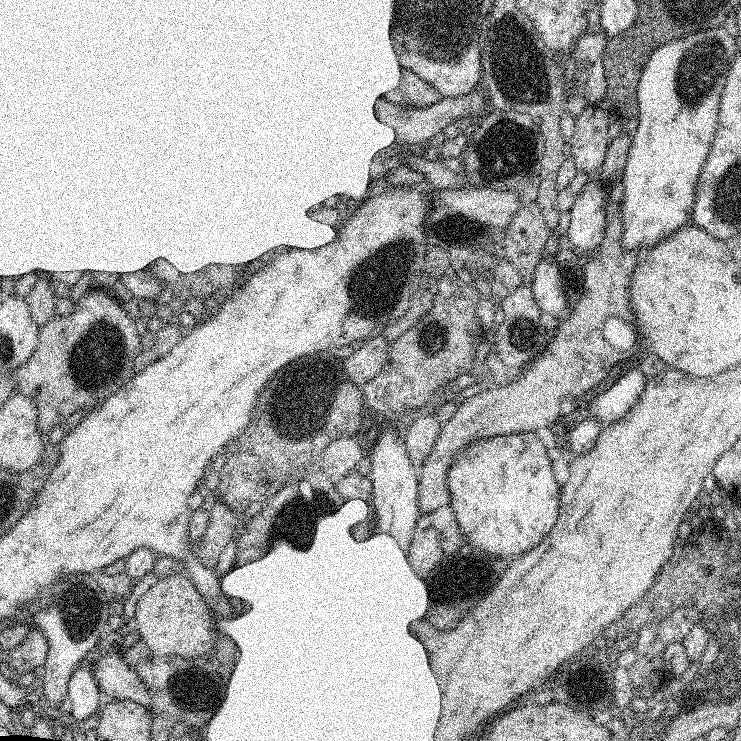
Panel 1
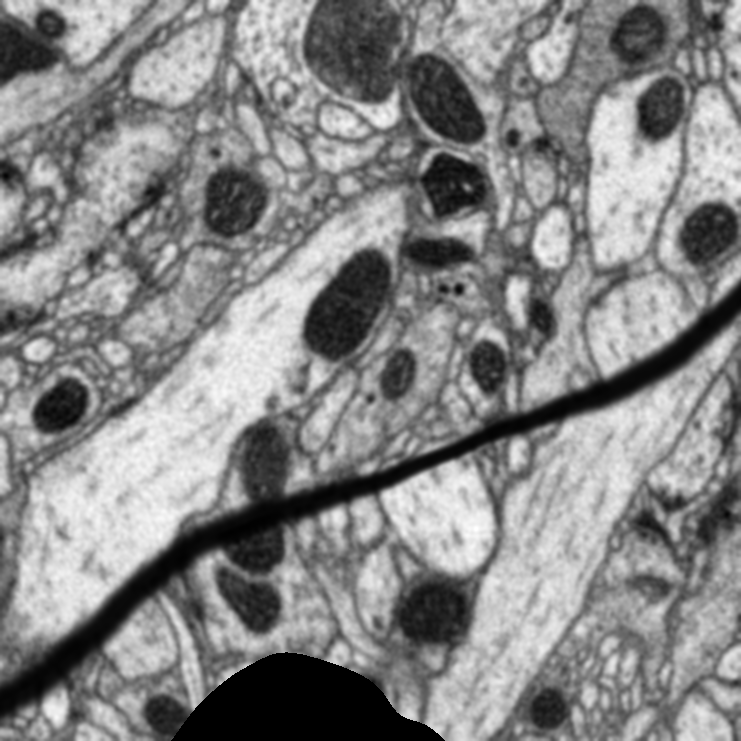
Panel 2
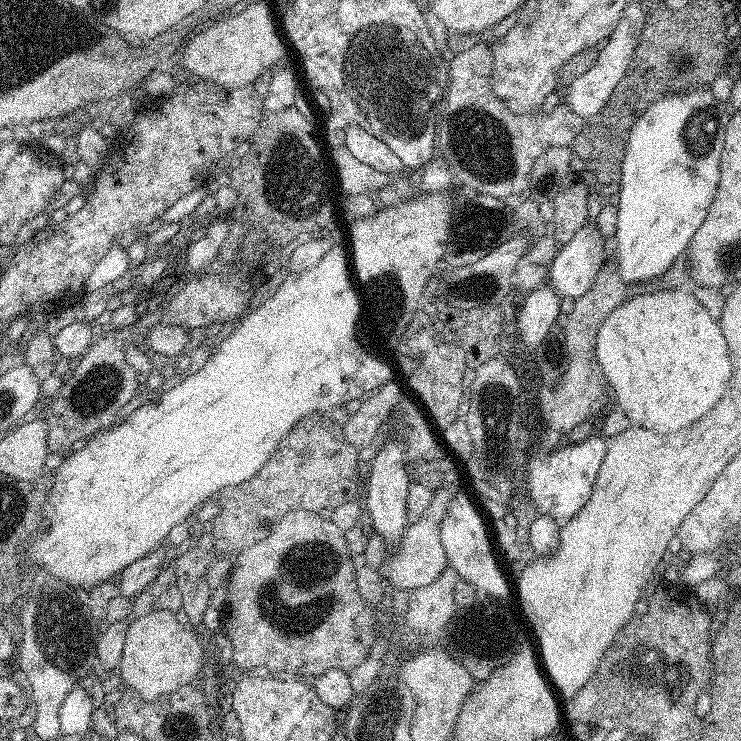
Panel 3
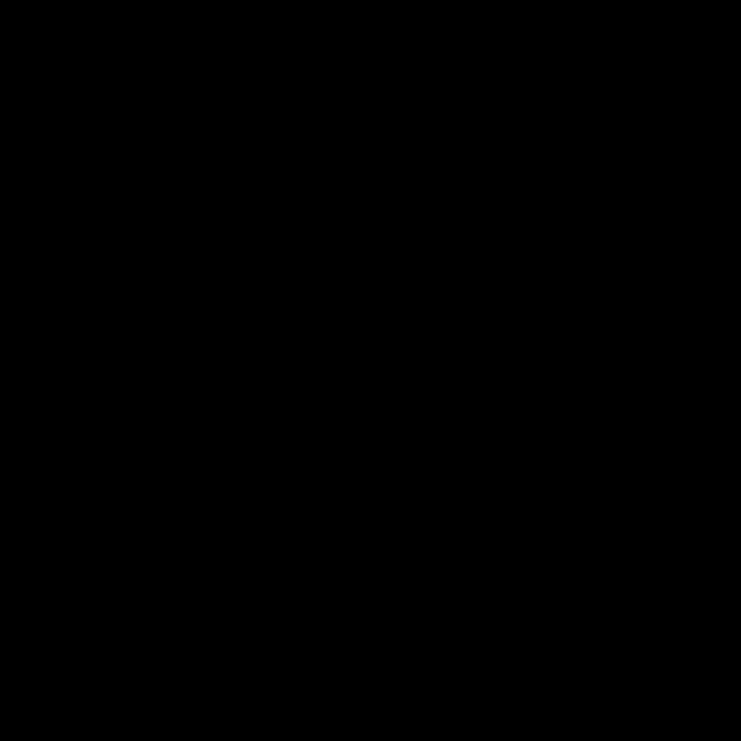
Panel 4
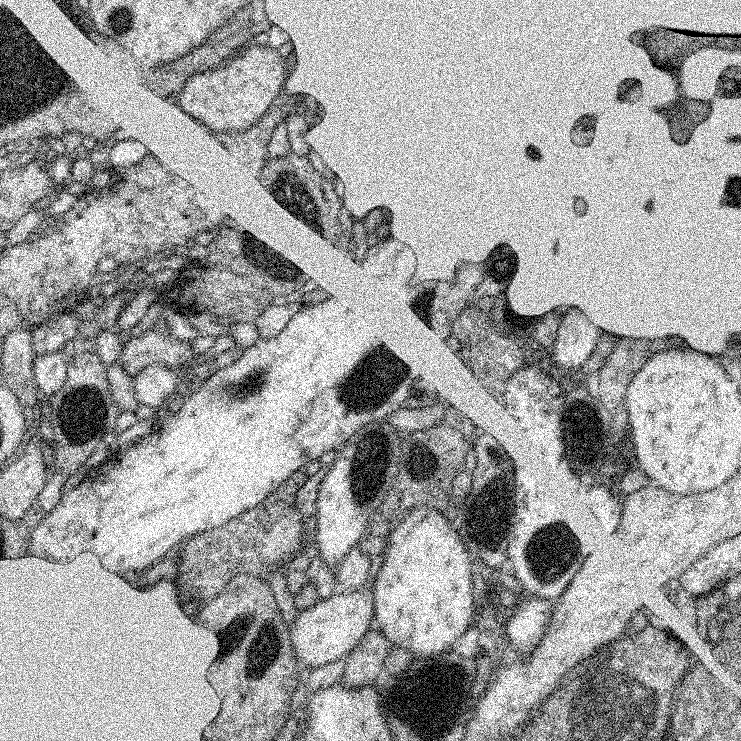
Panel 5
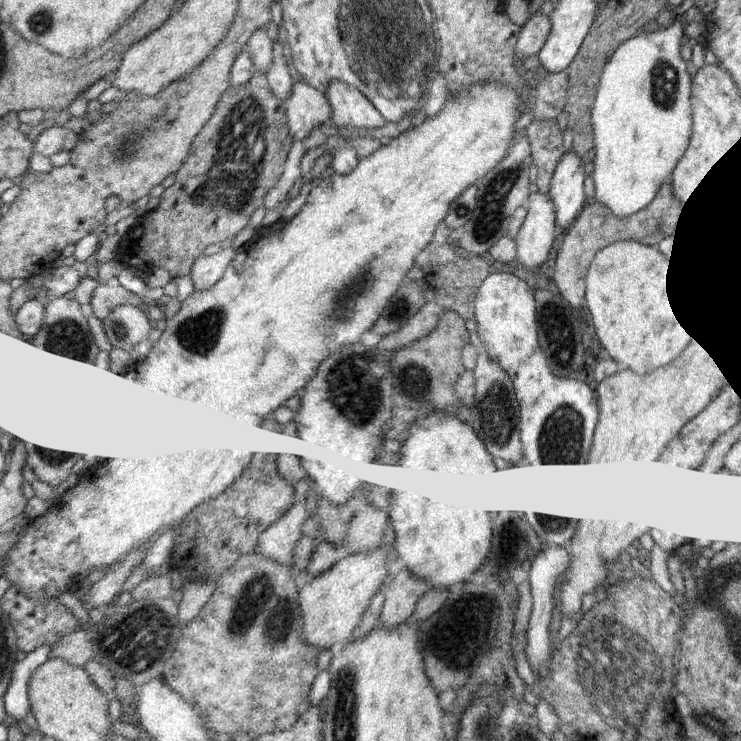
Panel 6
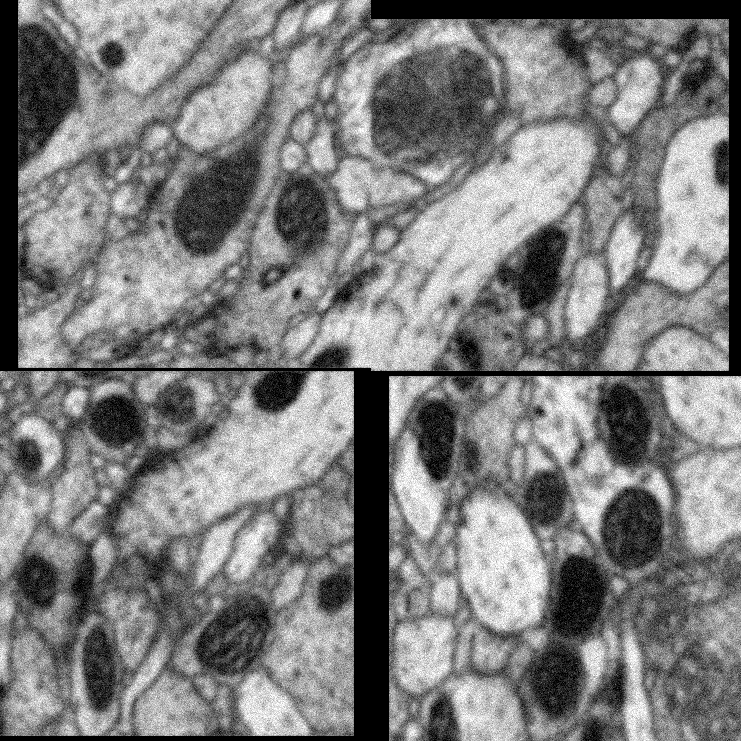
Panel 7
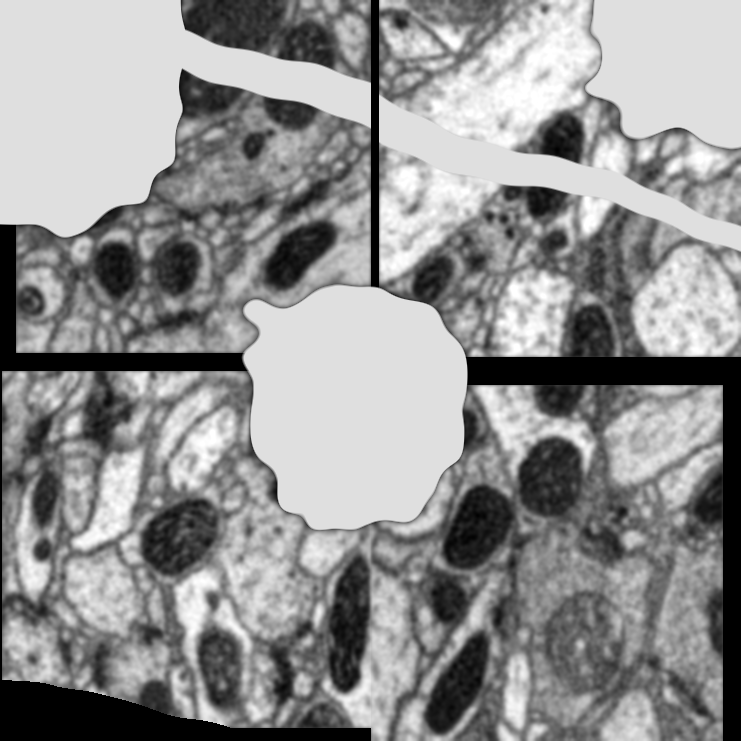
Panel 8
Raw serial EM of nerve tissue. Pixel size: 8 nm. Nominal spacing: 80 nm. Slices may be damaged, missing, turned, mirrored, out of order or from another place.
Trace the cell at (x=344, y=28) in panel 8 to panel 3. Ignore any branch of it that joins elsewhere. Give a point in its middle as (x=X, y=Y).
(x=353, y=177)

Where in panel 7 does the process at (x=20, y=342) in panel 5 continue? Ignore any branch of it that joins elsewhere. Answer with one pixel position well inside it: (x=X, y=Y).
(x=44, y=376)

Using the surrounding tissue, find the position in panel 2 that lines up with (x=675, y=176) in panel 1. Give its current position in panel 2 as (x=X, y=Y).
(x=632, y=219)

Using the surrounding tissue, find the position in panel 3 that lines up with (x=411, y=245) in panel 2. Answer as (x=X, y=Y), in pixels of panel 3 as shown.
(x=421, y=281)

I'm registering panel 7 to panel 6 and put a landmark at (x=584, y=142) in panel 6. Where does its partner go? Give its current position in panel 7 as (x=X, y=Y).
(x=638, y=215)

